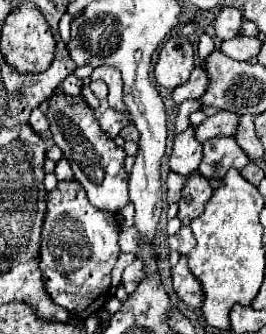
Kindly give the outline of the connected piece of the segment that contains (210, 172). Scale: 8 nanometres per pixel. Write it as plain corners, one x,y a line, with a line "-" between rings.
213,137
203,143
203,161
199,173
209,179
221,179
229,167
241,171
249,163
245,151
237,145
235,137

